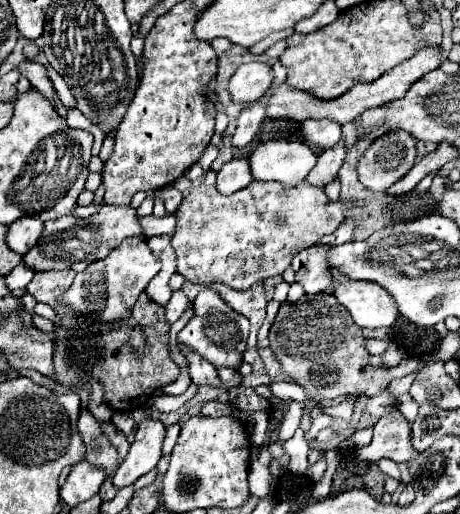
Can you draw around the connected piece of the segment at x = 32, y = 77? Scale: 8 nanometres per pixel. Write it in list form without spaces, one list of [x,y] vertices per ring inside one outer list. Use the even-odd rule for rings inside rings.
[[[23,60],[23,62],[17,66],[17,70],[19,70],[19,74],[27,76],[29,82],[31,82],[31,86],[37,88],[43,96],[47,96],[47,98],[51,100],[51,104],[53,104],[53,92],[55,92],[55,90],[53,90],[53,84],[51,84],[49,76],[47,76],[45,66],[41,66],[41,64],[37,64],[37,62]]]

